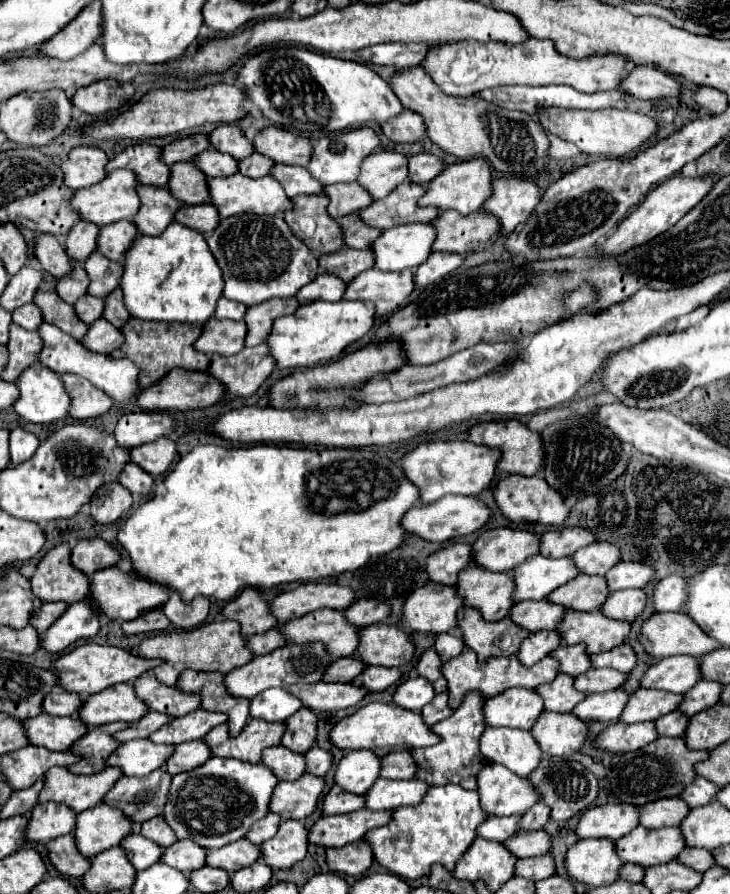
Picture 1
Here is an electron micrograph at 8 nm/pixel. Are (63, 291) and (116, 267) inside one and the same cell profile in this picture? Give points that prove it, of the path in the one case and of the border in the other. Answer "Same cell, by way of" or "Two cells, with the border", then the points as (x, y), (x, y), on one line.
Two cells, with the border (82, 264), (83, 267), (85, 267), (90, 279), (90, 285), (87, 291), (87, 295)

